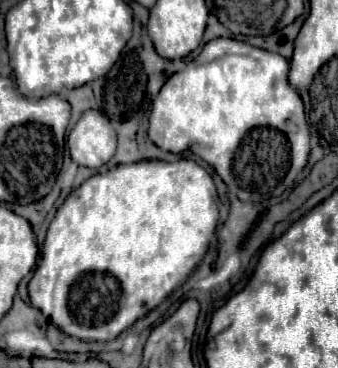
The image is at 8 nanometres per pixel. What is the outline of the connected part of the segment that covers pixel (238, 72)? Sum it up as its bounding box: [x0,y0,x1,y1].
[149,39,309,201]

